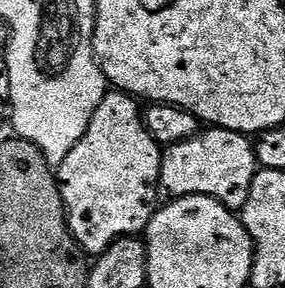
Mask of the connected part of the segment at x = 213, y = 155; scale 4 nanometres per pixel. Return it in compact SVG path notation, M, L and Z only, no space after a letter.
M206 128L186 142L175 142L163 153L158 192L166 200L208 196L238 212L248 200L250 185L258 169L256 150L247 135Z

